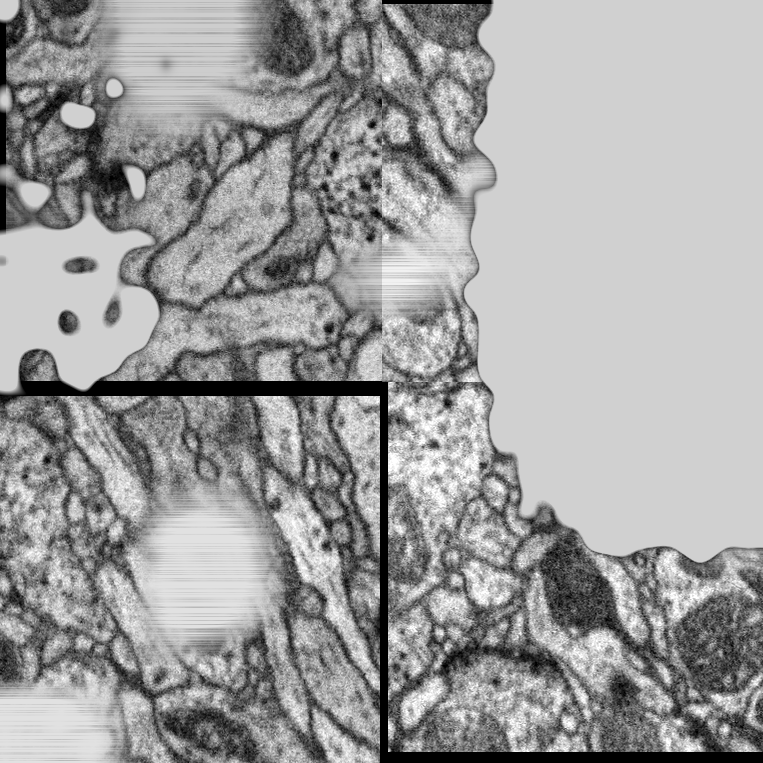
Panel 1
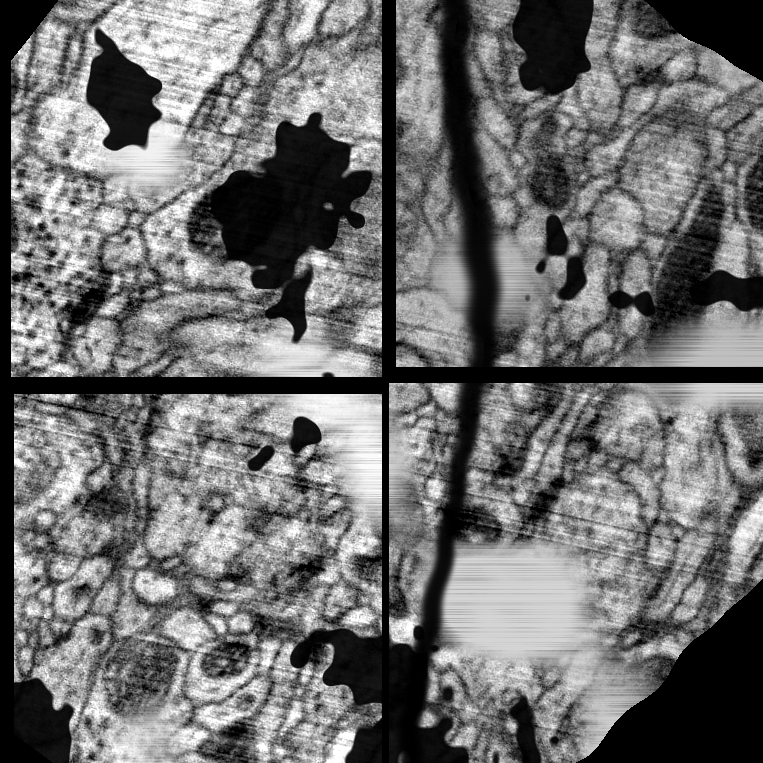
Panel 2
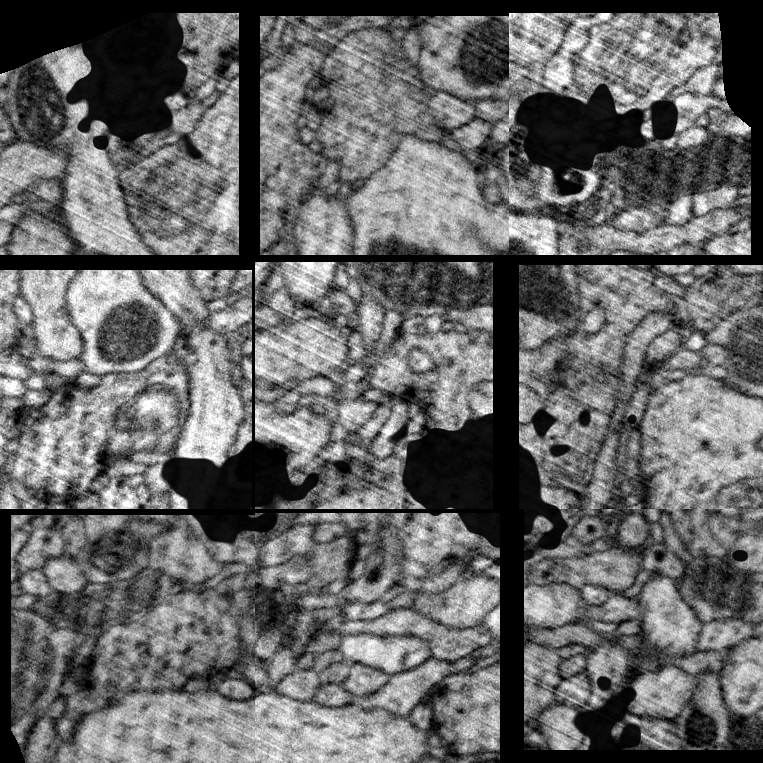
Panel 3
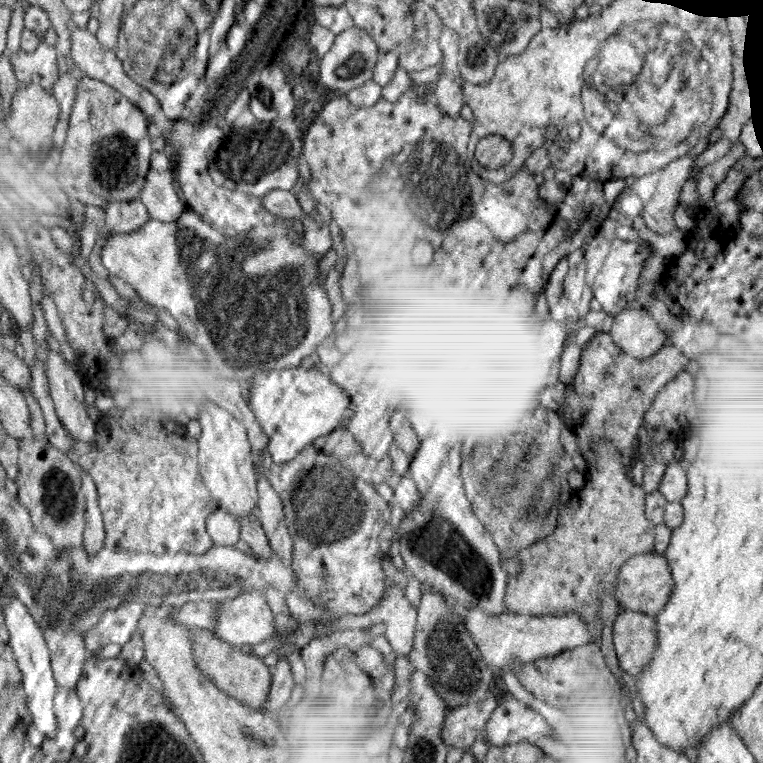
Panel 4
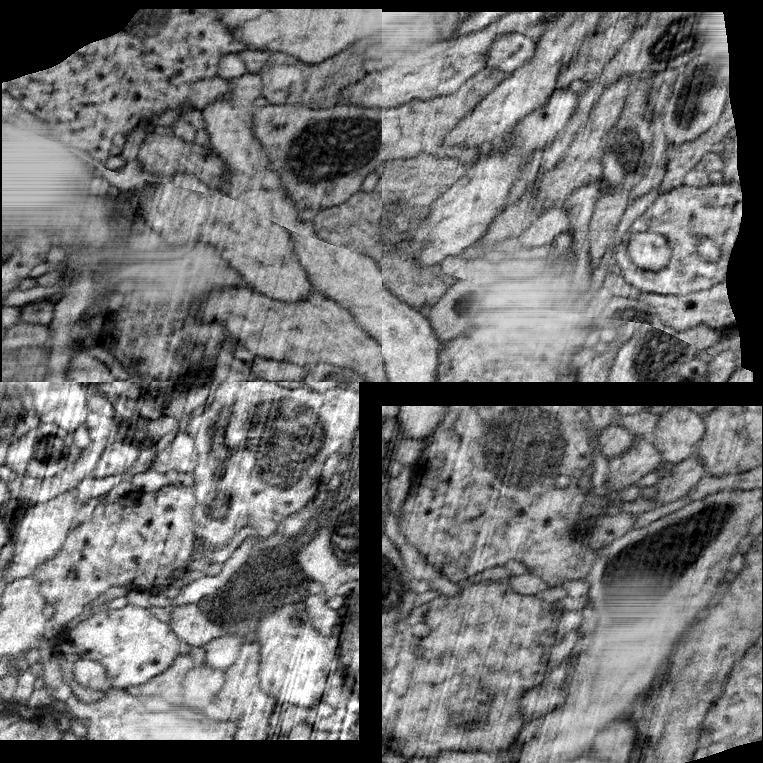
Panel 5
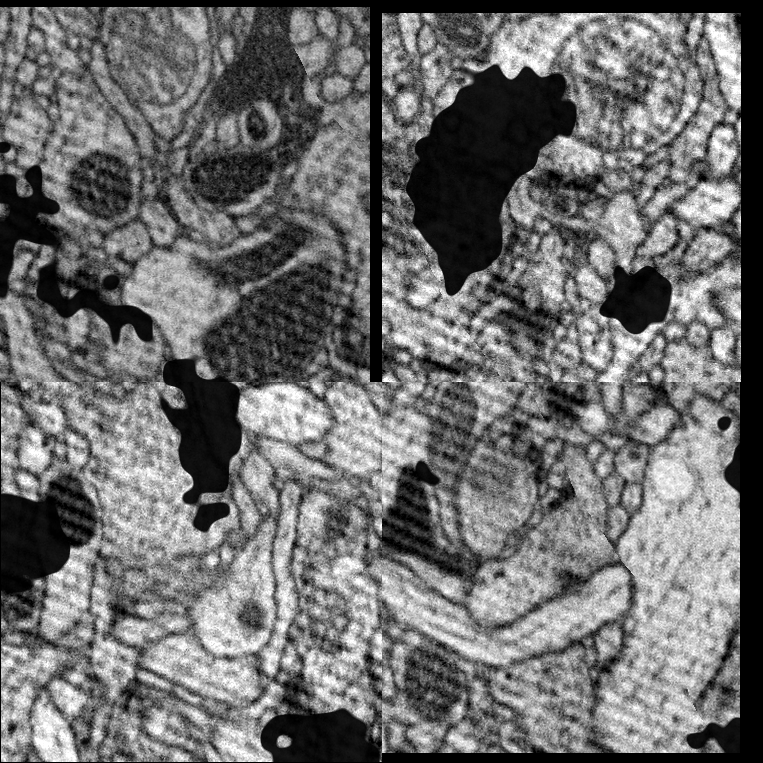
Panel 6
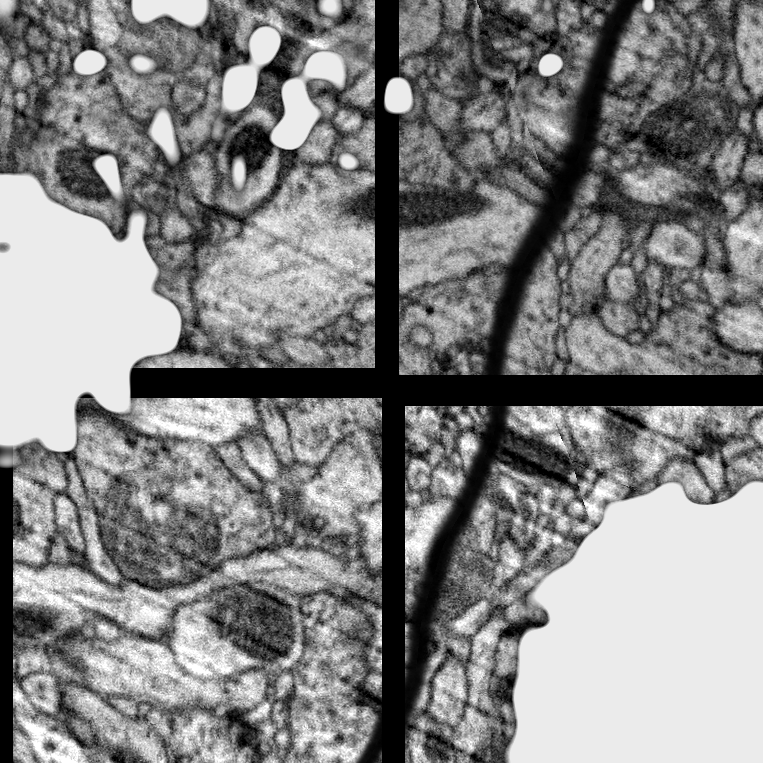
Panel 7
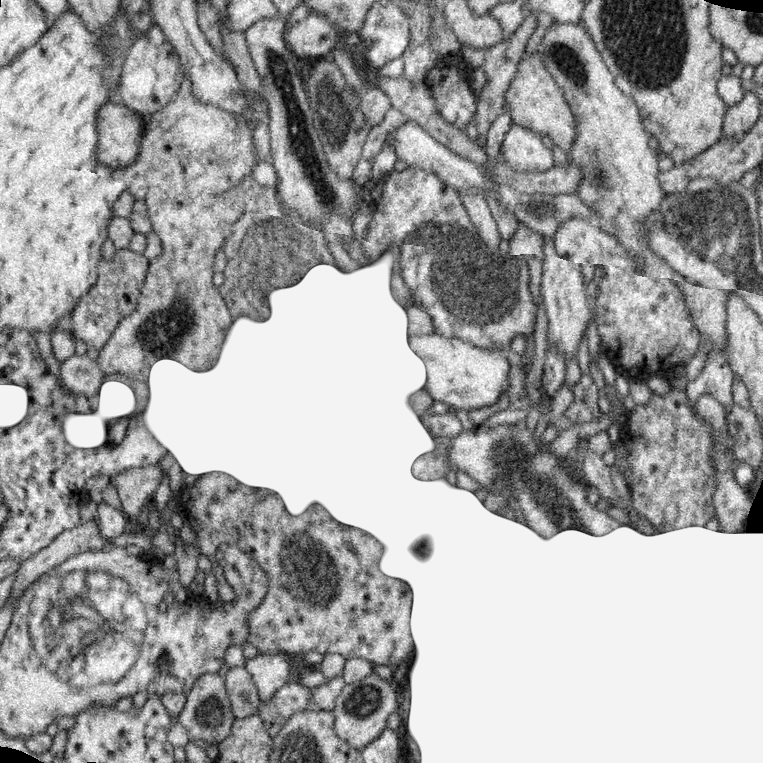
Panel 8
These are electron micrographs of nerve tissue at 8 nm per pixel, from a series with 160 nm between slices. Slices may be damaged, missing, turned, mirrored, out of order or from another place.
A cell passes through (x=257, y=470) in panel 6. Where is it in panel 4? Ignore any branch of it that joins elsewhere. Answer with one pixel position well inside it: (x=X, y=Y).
(x=273, y=522)

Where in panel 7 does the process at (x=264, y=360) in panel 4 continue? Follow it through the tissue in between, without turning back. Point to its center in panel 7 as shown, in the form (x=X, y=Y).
(x=337, y=234)

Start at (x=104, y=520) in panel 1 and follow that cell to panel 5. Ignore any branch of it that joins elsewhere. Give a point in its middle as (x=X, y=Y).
(x=475, y=271)

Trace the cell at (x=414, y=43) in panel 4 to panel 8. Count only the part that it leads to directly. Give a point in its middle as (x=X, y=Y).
(x=290, y=698)

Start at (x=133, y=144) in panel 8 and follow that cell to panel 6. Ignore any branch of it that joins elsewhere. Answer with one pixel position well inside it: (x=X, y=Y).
(x=606, y=597)

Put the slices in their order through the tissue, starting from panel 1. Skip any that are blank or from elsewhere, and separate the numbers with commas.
1, 5, 2, 8, 4, 6, 3, 7

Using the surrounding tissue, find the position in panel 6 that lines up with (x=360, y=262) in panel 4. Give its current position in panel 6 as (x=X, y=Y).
(x=356, y=281)

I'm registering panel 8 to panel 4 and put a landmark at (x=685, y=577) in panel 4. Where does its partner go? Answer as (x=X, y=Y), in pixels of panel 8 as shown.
(x=99, y=133)

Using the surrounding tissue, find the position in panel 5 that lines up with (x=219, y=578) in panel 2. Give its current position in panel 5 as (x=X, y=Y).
(x=112, y=385)

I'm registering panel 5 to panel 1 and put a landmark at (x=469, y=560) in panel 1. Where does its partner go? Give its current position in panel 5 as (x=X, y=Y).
(x=264, y=702)

